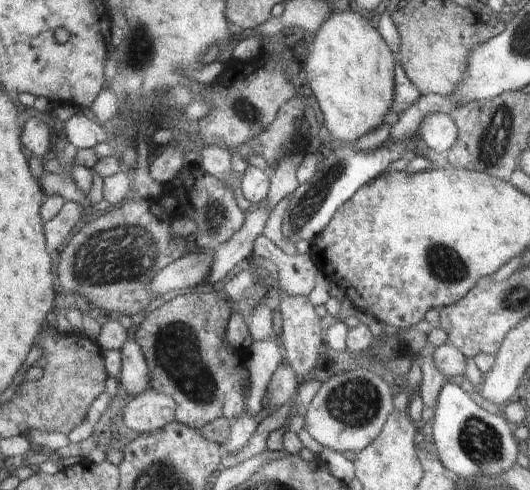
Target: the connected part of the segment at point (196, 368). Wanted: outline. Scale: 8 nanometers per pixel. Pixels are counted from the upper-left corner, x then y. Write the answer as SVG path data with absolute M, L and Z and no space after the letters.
M220 286L215 291L194 292L168 300L152 310L136 328L136 344L140 346L150 372L150 387L176 402L175 419L192 430L201 429L216 418L235 420L246 408L248 372L246 359L241 359L224 342L232 302Z

